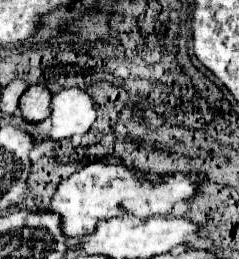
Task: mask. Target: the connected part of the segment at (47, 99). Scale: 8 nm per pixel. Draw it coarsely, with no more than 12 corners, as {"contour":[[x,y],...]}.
{"contour":[[42,84],[30,86],[20,98],[28,122],[48,118],[52,92]]}

